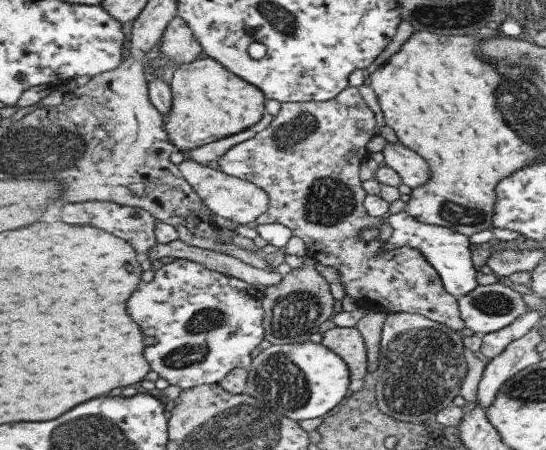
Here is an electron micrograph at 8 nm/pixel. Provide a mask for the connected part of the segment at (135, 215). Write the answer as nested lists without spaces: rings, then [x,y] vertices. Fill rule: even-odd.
[[[109,201],[77,202],[65,204],[61,208],[61,216],[63,216],[61,220],[69,224],[91,225],[119,235],[138,250],[139,256],[146,257],[149,254],[149,249],[158,244],[158,239],[155,236],[158,218],[141,207],[125,206]]]

